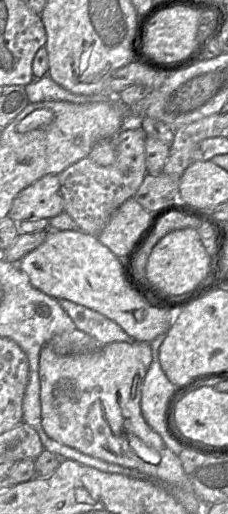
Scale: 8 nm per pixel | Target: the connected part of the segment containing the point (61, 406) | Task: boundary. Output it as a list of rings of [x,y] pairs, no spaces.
[[[112,342],[99,350],[59,355],[44,345],[39,353],[41,424],[45,433],[60,444],[83,454],[136,469],[157,479],[192,491],[191,482],[181,460],[145,421],[140,401],[144,377],[152,362],[150,342]]]

